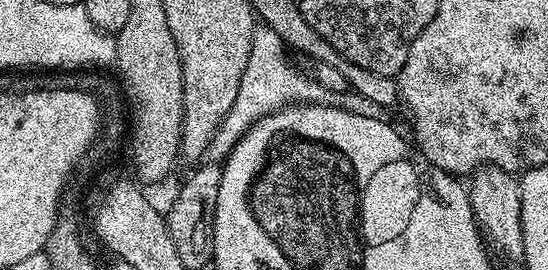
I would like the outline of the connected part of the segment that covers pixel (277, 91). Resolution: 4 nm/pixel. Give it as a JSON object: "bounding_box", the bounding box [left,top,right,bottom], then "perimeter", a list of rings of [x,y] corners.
{"bounding_box":[207,28,324,163],"perimeter":[[[269,28],[257,29],[252,35],[250,60],[246,60],[246,72],[242,72],[242,84],[238,84],[238,96],[234,108],[224,118],[224,123],[216,129],[216,135],[208,146],[207,157],[213,163],[223,163],[228,153],[236,147],[236,142],[257,121],[267,114],[289,104],[316,104],[321,101],[324,90],[320,86],[308,86],[308,82],[284,59],[286,43]]]}

